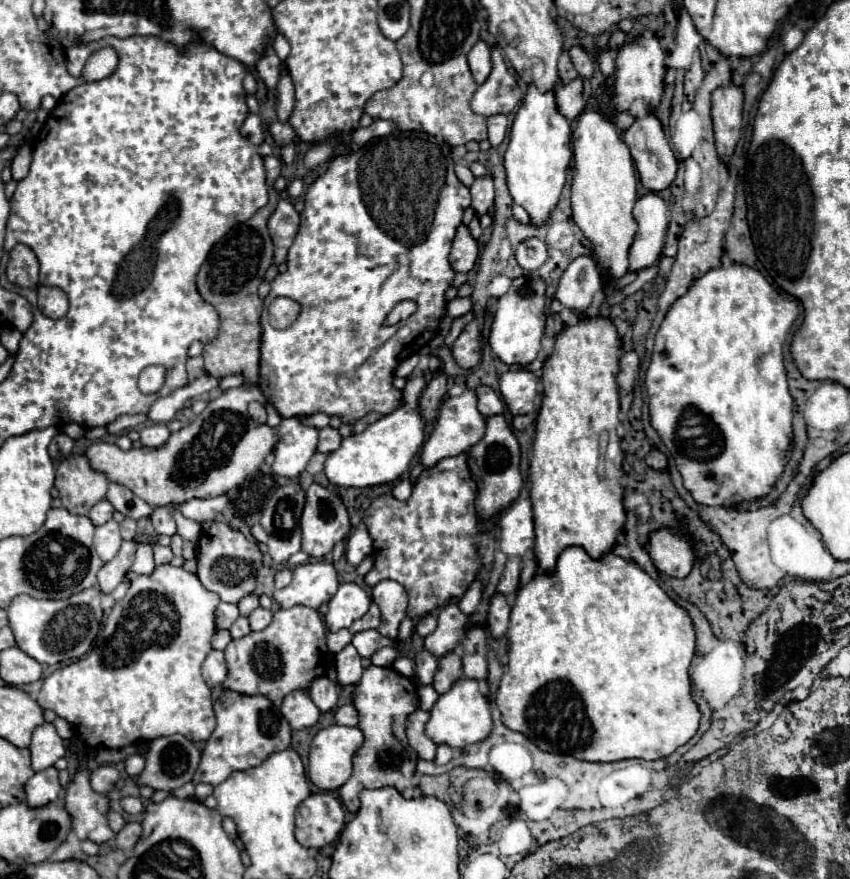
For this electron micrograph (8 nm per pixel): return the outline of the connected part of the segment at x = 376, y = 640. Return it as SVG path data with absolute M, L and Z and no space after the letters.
M362 630L352 638L352 644L362 658L370 658L376 650L384 646L392 646L392 640L384 638L378 630Z

